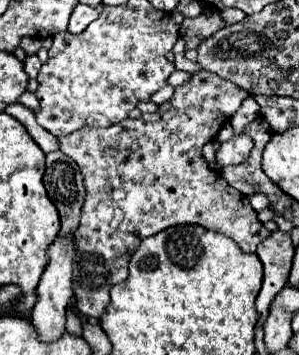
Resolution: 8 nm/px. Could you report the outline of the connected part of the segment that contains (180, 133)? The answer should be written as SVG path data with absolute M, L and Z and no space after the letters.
M197 71L185 85L175 87L173 97L161 103L155 113L143 113L139 119L125 119L123 123L107 129L83 127L59 139L61 153L79 165L87 189L81 209L81 225L75 231L77 251L73 257L73 293L77 309L89 319L99 319L99 315L105 311L109 303L109 287L127 279L127 263L141 239L151 237L167 227L197 223L205 229L231 237L245 253L255 253L257 245L267 239L269 231L257 219L249 199L229 187L227 181L217 171L213 171L201 155L203 145L217 137L219 129L241 107L245 97L249 97L249 93L235 83L209 71Z

